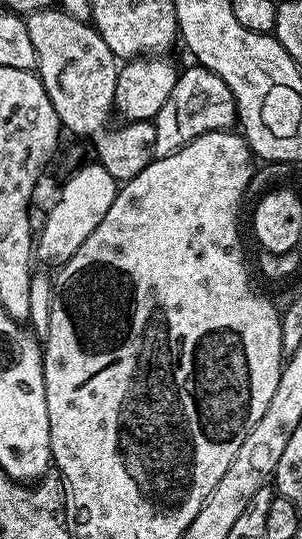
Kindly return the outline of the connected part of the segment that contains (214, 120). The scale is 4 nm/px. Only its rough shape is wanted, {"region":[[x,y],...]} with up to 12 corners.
{"region":[[193,64],[155,116],[152,155],[238,119],[221,78]]}

